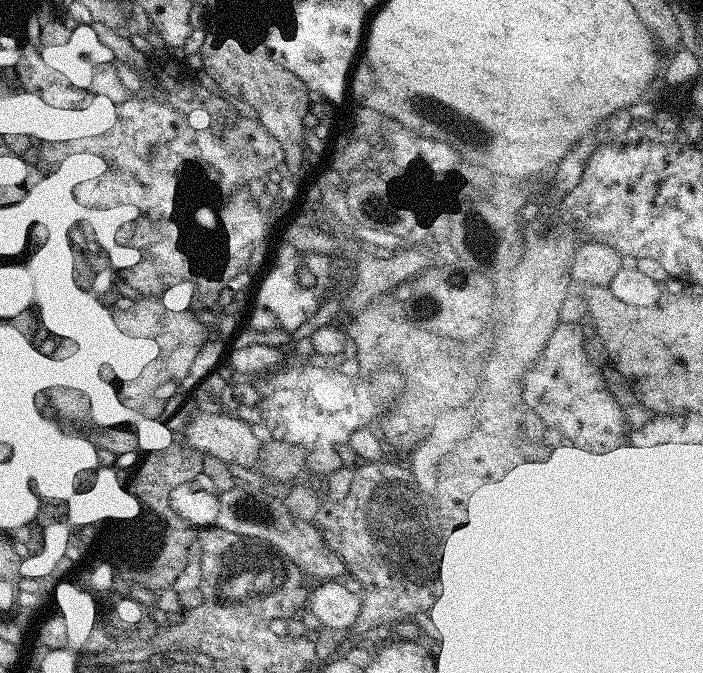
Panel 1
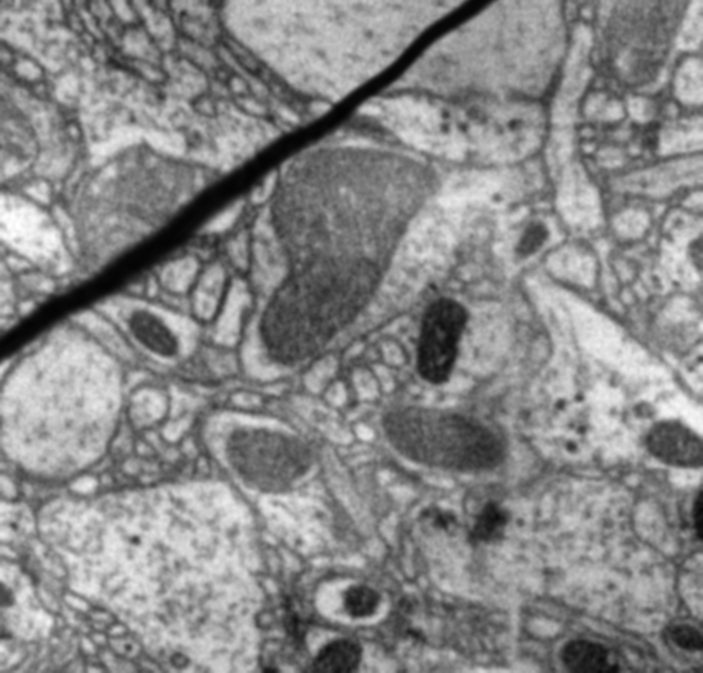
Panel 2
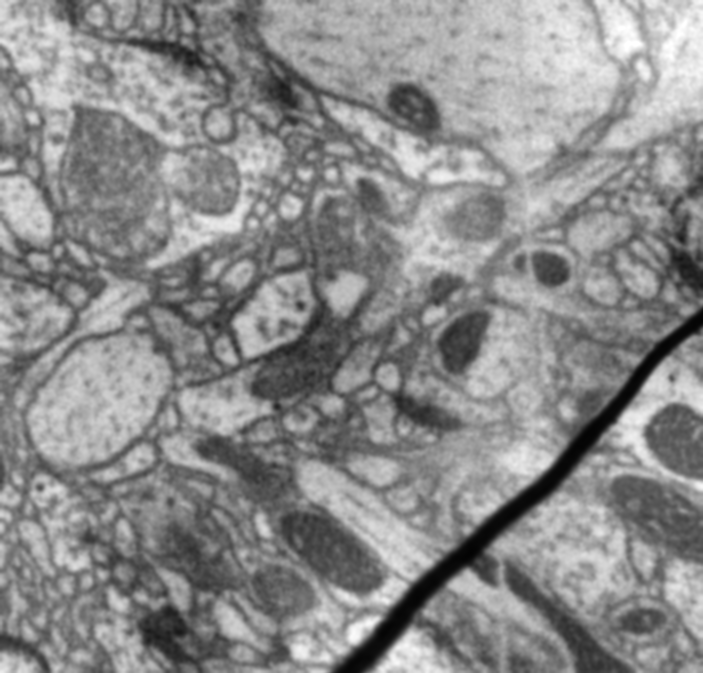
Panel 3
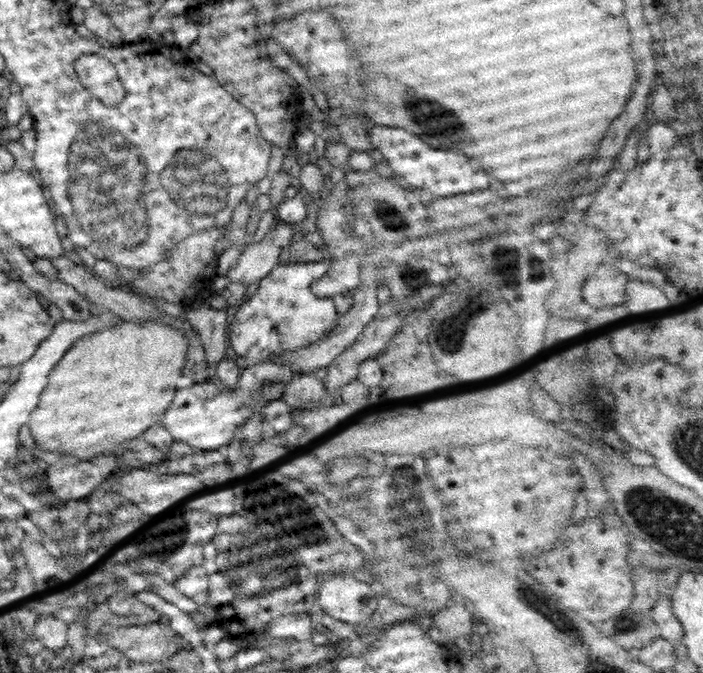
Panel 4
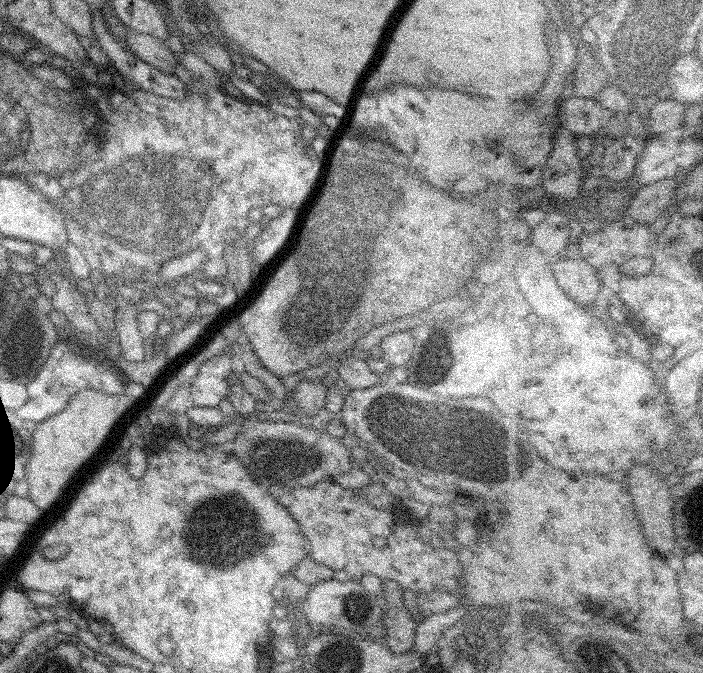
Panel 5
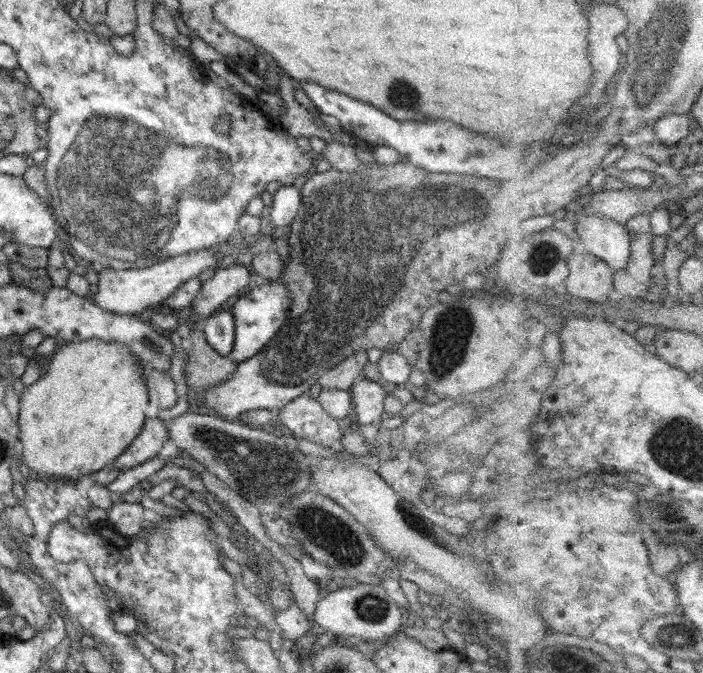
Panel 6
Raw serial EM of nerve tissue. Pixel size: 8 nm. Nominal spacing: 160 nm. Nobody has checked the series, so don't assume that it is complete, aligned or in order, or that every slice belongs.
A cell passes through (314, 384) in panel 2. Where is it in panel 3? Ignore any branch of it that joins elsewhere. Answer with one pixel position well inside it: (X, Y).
(357, 369)

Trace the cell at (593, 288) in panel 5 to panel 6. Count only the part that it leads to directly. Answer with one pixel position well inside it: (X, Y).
(591, 279)

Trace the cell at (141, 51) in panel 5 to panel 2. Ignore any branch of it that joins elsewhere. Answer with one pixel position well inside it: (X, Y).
(136, 44)

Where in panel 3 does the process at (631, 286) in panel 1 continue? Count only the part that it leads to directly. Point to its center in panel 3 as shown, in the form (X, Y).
(639, 280)

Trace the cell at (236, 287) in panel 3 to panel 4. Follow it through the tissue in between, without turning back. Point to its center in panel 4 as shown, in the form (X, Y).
(257, 260)

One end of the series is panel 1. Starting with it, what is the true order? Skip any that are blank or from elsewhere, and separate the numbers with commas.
1, 4, 3, 6, 2, 5

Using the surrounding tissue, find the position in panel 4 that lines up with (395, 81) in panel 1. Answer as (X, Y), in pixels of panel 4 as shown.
(415, 98)

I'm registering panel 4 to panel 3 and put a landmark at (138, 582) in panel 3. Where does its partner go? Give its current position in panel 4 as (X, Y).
(123, 557)

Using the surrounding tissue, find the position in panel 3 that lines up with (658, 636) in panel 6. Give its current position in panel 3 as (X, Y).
(645, 621)

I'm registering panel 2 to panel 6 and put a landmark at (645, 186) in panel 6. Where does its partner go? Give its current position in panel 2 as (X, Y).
(633, 170)

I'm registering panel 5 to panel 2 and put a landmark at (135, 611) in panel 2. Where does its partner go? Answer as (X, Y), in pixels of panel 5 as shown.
(124, 610)

